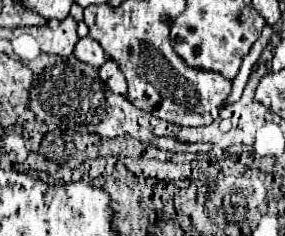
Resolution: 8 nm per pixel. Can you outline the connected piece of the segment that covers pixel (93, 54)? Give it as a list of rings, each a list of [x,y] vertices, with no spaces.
[[[91,37],[81,39],[81,41],[75,45],[75,53],[73,53],[73,55],[75,55],[79,61],[89,63],[89,65],[93,65],[93,67],[97,67],[97,69],[107,61],[107,55],[105,55],[103,47],[101,47],[95,39],[91,39]]]

